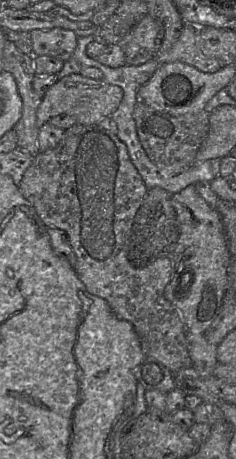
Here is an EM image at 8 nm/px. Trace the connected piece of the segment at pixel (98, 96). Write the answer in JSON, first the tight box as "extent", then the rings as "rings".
{"extent":[36,73,123,129],"rings":[[[80,73],[70,74],[59,79],[47,90],[37,109],[36,125],[39,129],[52,117],[60,114],[72,116],[78,124],[96,124],[110,117],[119,107],[122,98],[123,91],[119,86],[111,85],[104,80],[87,78]]]}

